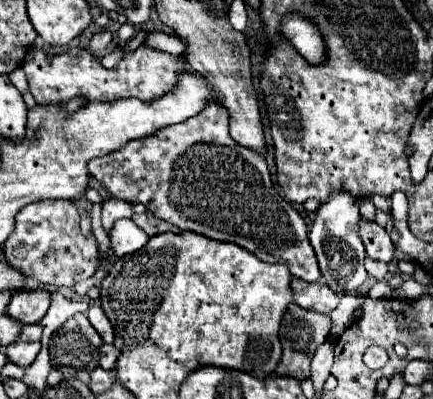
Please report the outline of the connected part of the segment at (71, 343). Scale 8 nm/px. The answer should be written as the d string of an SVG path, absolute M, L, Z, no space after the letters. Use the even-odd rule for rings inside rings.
M84 313L70 317L50 339L50 359L54 367L74 367L94 371L102 337L94 331Z

